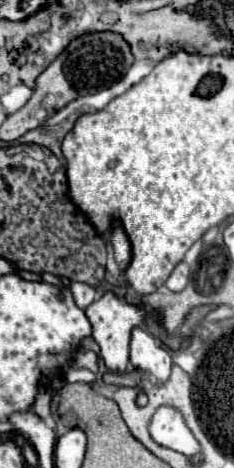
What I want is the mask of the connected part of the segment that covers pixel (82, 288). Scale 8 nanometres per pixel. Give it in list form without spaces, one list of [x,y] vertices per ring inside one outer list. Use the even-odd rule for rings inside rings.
[[[72,282],[72,285],[68,286],[69,289],[72,289],[74,293],[74,299],[76,299],[76,305],[86,309],[92,301],[94,301],[94,295],[96,295],[96,289],[88,283],[82,282]]]

